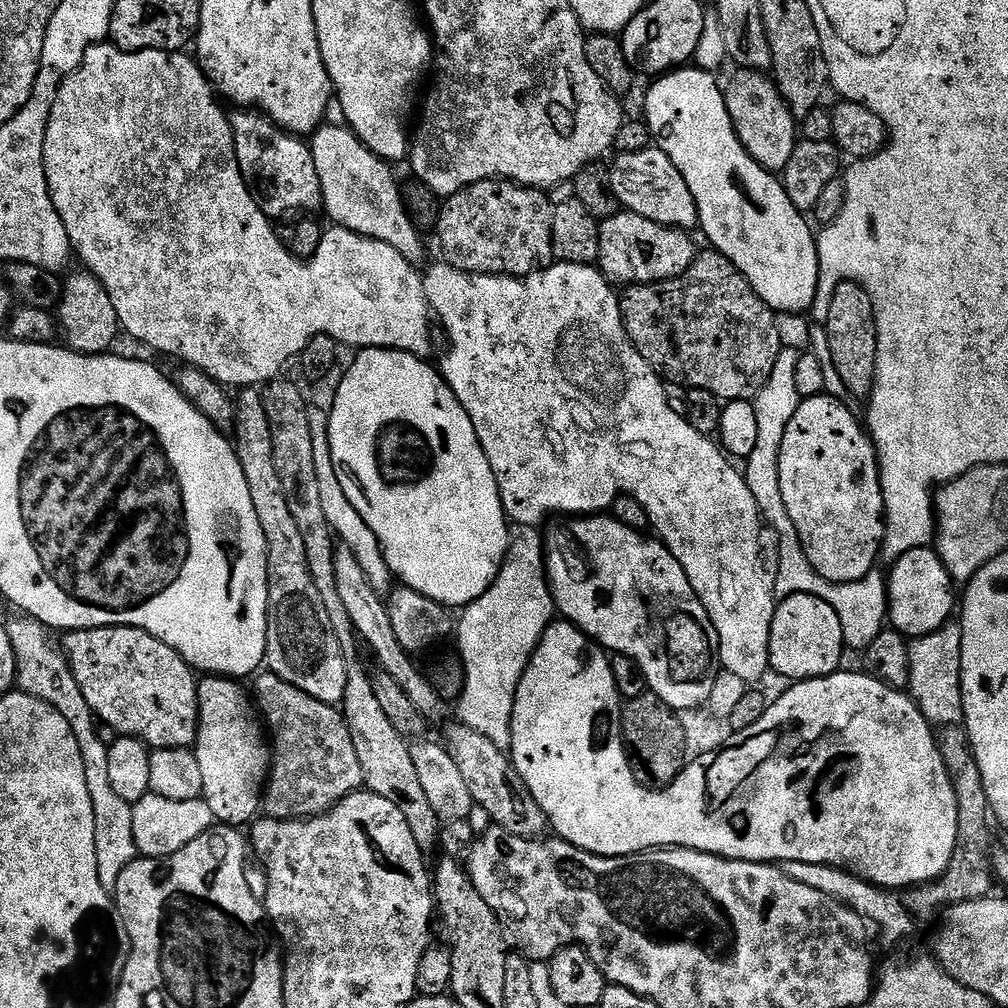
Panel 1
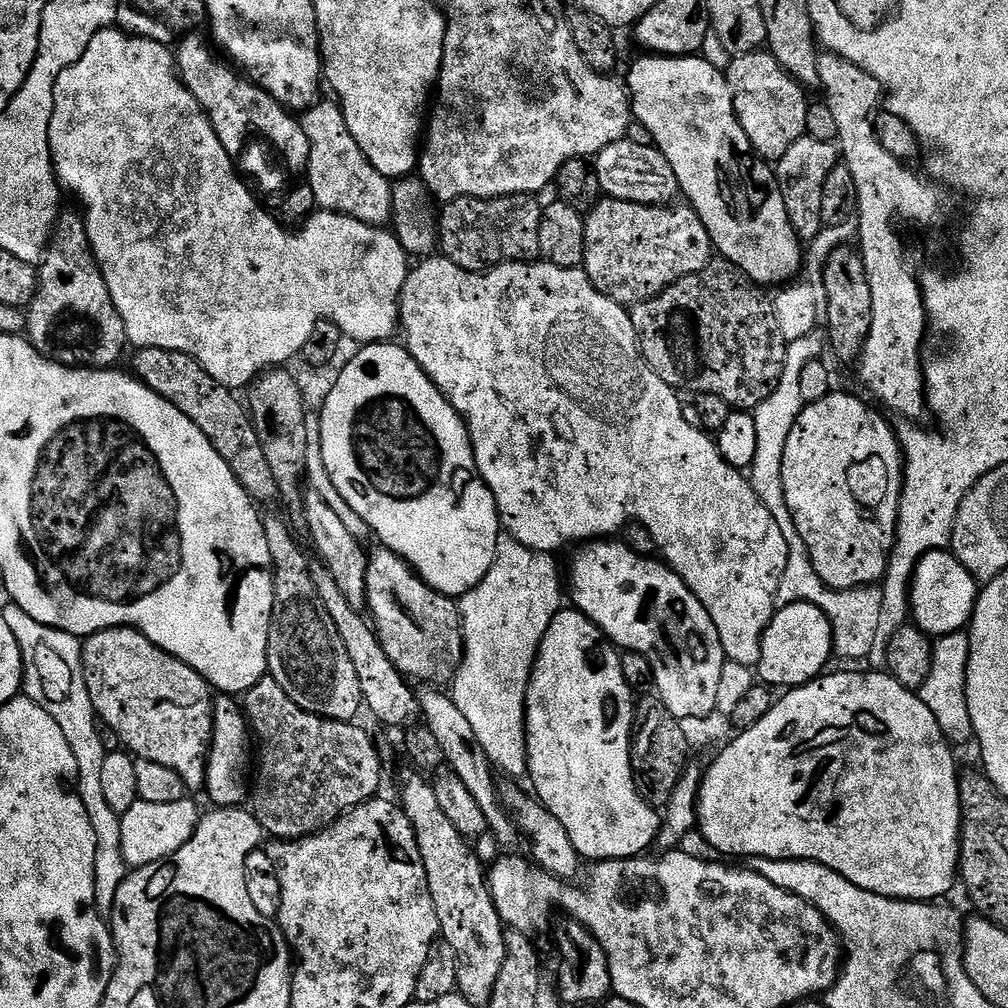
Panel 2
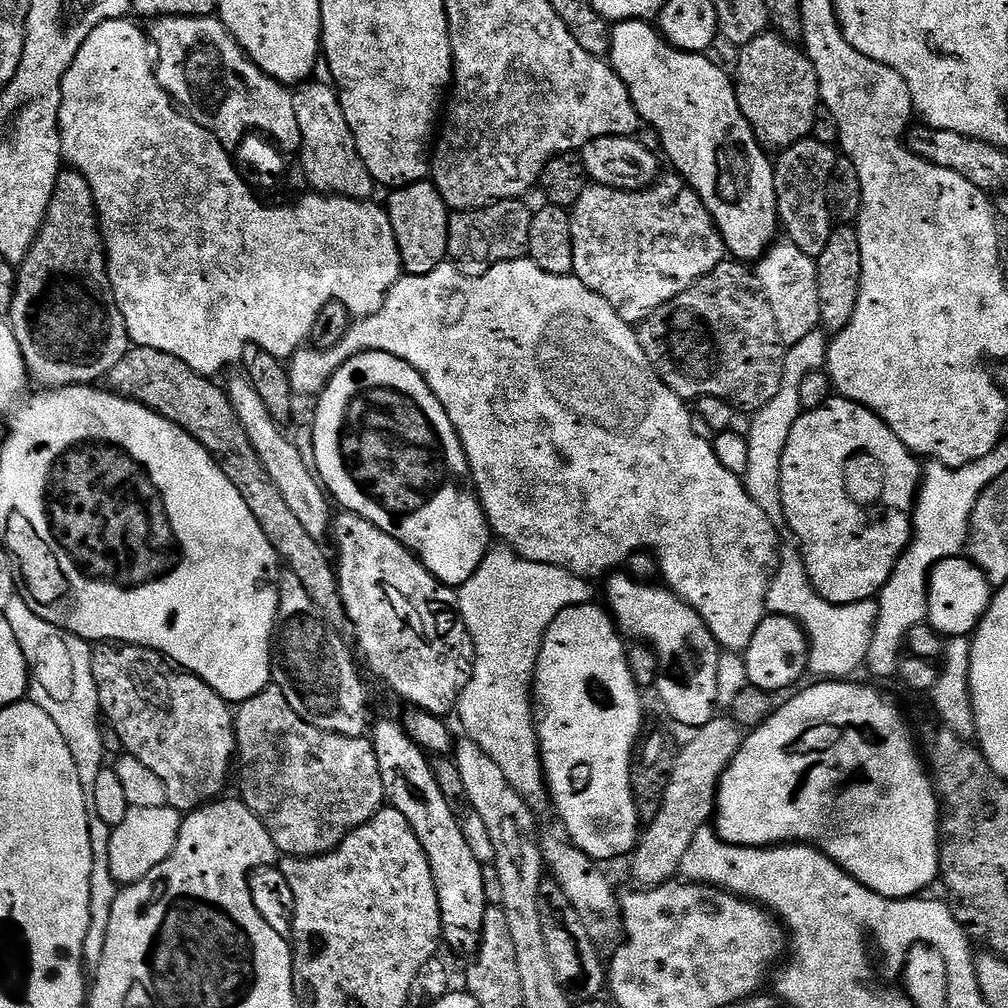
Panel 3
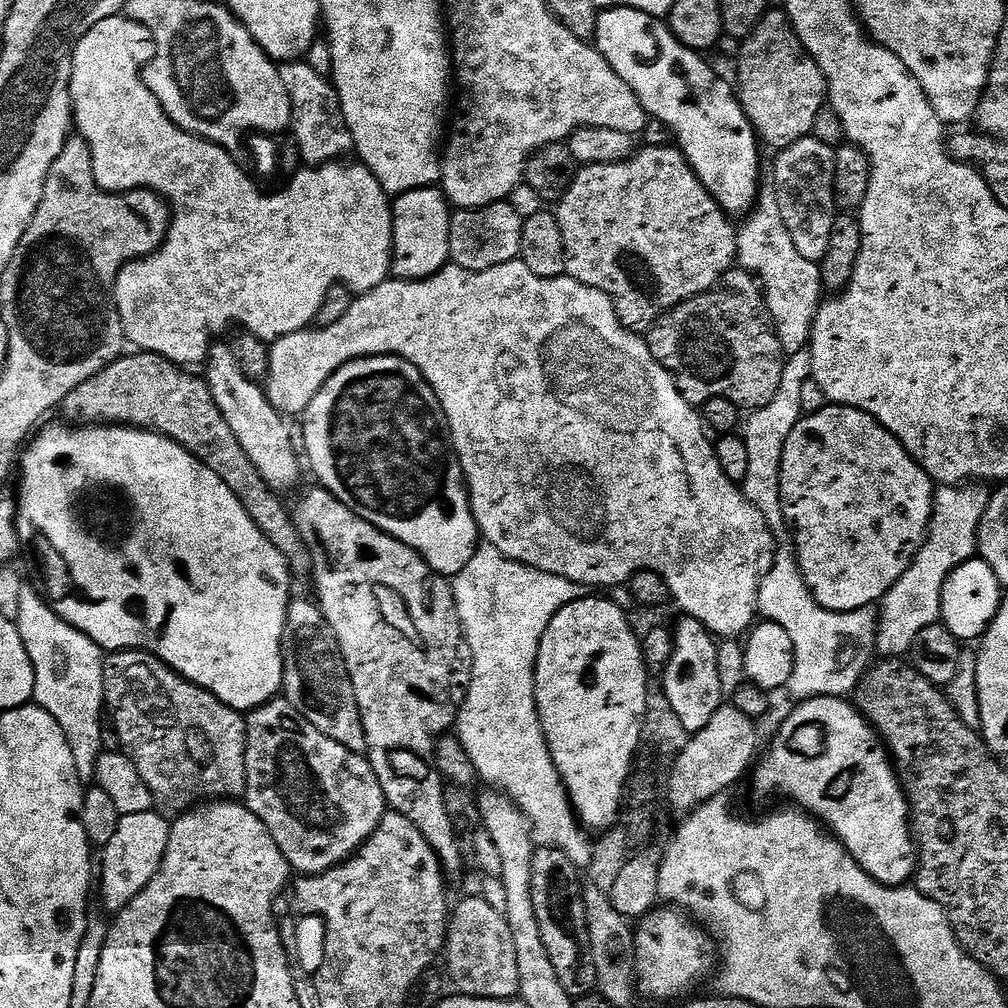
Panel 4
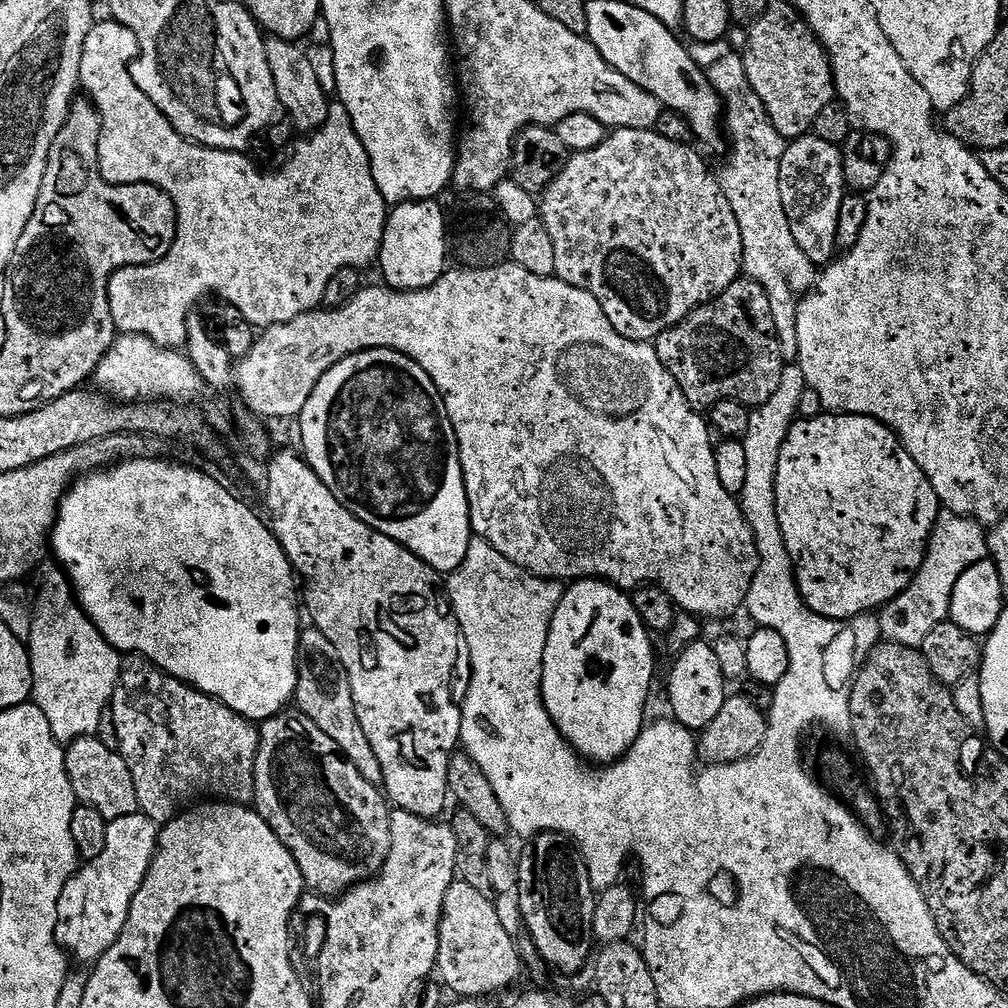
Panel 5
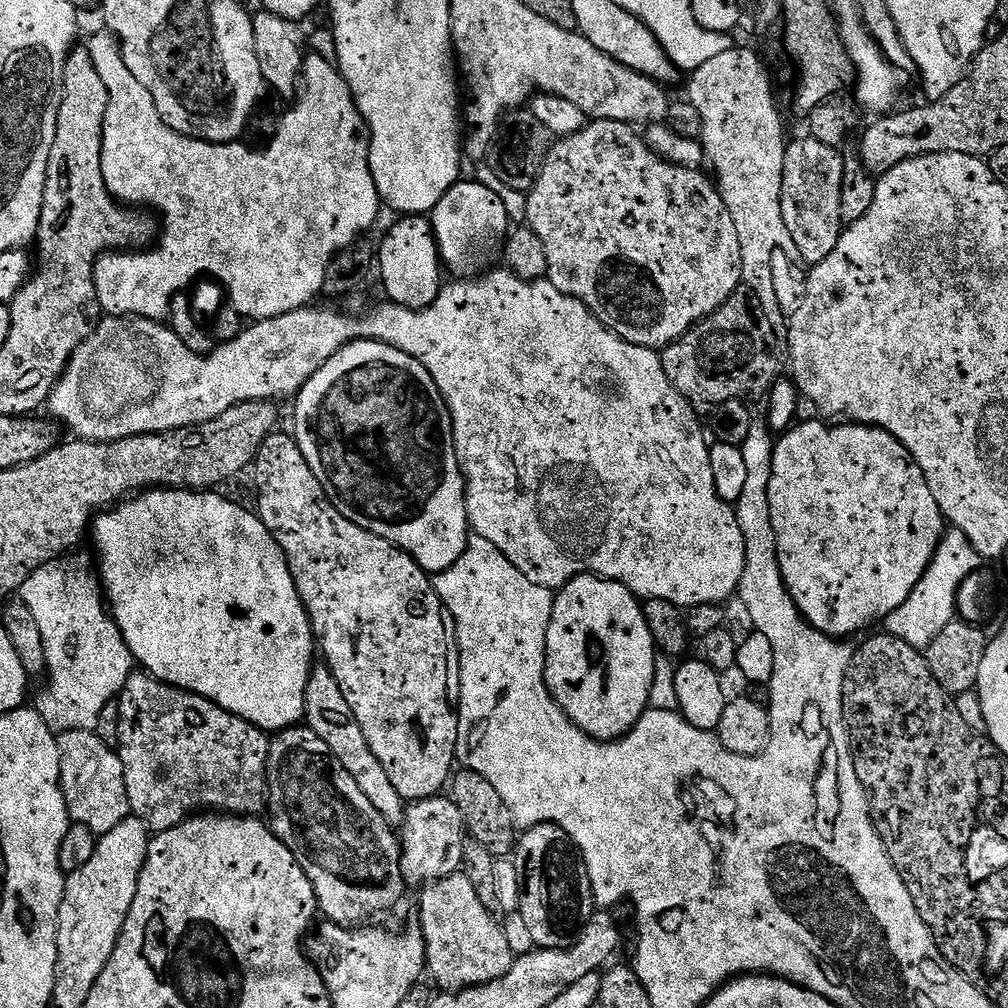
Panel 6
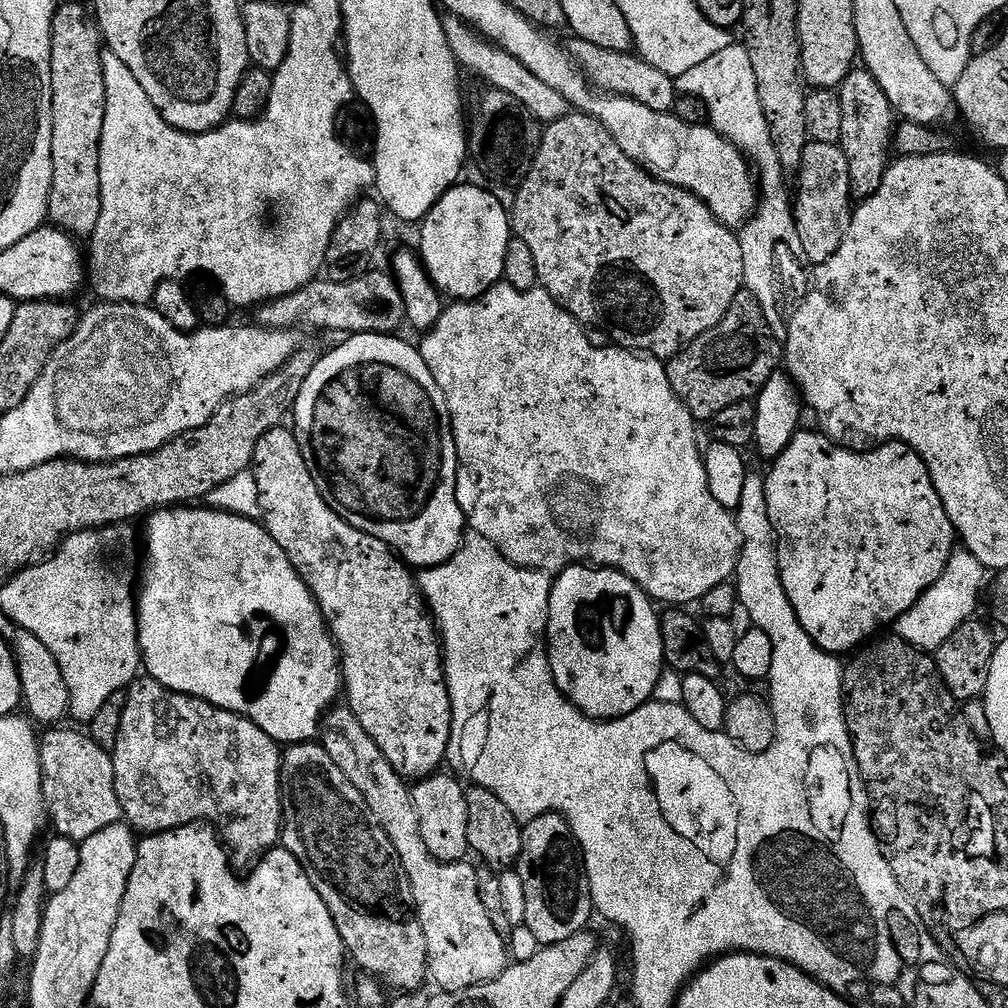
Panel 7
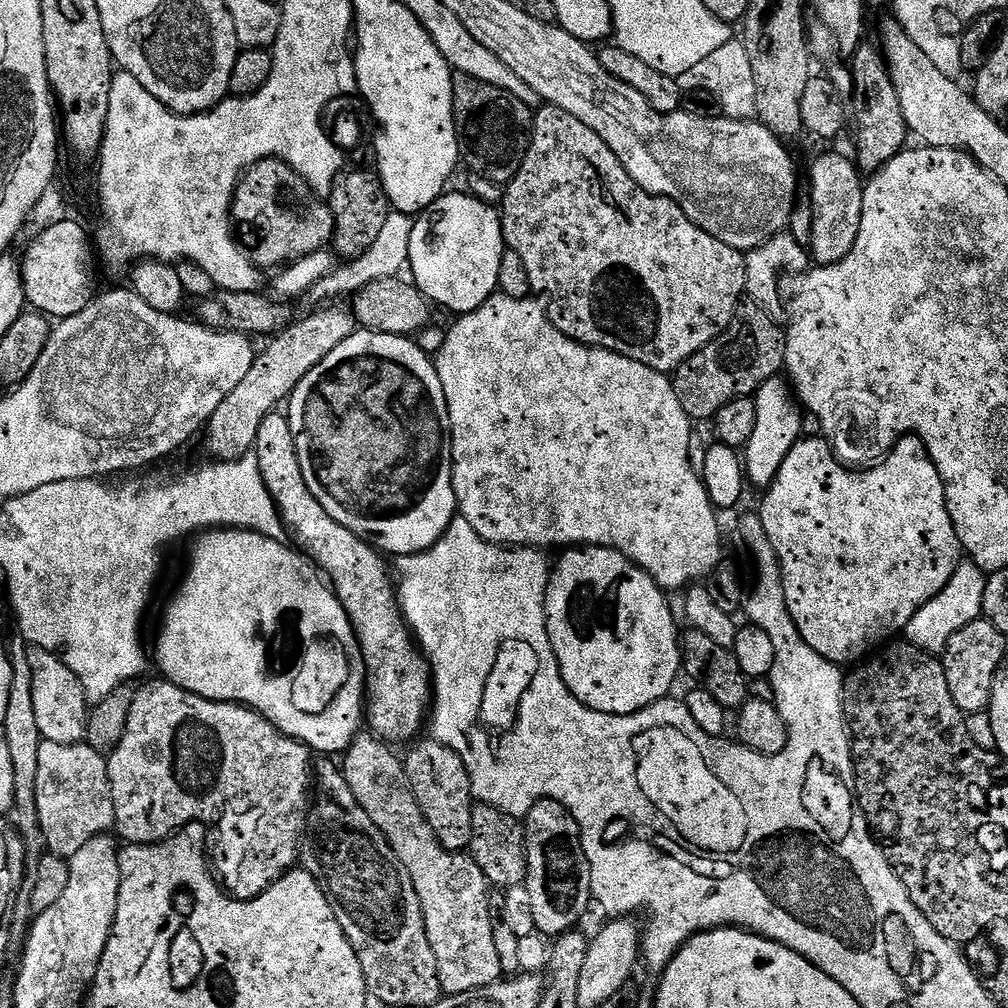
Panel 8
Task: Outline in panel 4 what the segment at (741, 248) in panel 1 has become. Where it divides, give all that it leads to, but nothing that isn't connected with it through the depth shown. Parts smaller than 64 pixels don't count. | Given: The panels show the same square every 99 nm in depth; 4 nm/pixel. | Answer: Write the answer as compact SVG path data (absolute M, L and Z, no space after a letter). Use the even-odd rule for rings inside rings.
M633 8L603 9L596 18L596 39L594 41L594 47L606 58L606 62L614 70L614 74L618 74L618 78L622 78L622 82L626 82L626 86L630 86L630 90L634 90L638 102L647 110L649 117L658 119L659 122L664 122L666 124L671 135L674 137L675 147L679 148L680 151L684 153L684 157L690 162L694 174L700 179L702 186L706 186L708 193L720 203L720 207L729 214L735 214L735 212L746 214L750 212L760 192L758 188L760 186L761 145L758 143L755 130L752 129L752 123L746 118L746 114L742 110L737 89L733 87L731 83L728 85L726 81L719 80L719 78L716 77L715 70L704 61L705 57L701 55L701 53L693 52L692 49L687 48L687 46L673 34L671 27L669 27L663 19L646 14L642 10L634 10Z

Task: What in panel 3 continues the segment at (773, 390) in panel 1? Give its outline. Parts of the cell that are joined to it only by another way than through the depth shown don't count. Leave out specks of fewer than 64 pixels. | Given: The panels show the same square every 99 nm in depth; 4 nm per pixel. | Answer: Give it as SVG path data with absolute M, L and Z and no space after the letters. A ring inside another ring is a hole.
M817 330L806 334L802 342L791 345L784 354L784 373L782 386L766 406L755 409L752 425L746 428L748 445L750 446L750 462L746 466L746 474L742 478L744 488L762 506L770 522L777 526L784 524L784 507L782 506L782 450L786 450L786 442L790 439L790 430L794 430L794 422L798 422L801 414L799 390L804 375L823 369L828 359L829 337ZM799 558L781 559L776 574L768 584L767 611L773 616L797 620L808 636L808 666L816 678L848 678L851 672L865 667L864 659L870 650L876 629L878 603L875 599L853 604L831 604L814 590L806 574L804 561Z

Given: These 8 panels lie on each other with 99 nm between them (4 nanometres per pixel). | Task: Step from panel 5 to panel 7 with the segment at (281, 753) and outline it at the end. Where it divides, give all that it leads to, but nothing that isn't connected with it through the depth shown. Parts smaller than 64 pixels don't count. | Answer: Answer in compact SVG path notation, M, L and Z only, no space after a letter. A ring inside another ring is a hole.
M289 744L283 749L280 801L284 811L282 846L298 858L310 882L314 882L314 890L322 894L322 902L326 902L326 910L330 910L334 926L338 926L338 934L351 963L353 960L363 973L379 980L389 989L396 988L392 990L397 993L421 991L425 987L424 980L426 984L429 979L428 947L426 934L422 934L420 919L416 917L416 903L406 870L402 870L402 862L398 862L398 854L394 846L390 846L386 830L382 830L380 823L370 814L354 782L350 782L350 778L334 766L334 758L326 754L323 744Z

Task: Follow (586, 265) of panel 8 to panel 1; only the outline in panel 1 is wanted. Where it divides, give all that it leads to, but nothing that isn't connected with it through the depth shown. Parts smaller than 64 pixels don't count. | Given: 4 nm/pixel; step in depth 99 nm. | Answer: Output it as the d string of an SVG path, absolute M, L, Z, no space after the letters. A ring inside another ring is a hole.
M627 210L615 212L610 218L599 221L599 225L598 267L604 277L616 286L659 284L662 280L673 280L682 275L698 255L698 247L688 237L691 235L687 231L667 228Z

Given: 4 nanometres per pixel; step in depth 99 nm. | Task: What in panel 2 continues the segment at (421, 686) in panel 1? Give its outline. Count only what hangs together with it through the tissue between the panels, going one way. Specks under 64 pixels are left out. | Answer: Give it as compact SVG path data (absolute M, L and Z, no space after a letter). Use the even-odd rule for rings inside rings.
M311 490L304 493L304 513L306 514L307 537L312 538L312 548L320 555L319 563L330 570L338 590L342 590L342 598L354 608L363 613L368 607L368 591L366 590L366 574L368 573L369 553L364 552L361 537L350 534L346 530L342 518L322 498L322 494ZM424 686L421 689L418 692L418 699L422 723L430 730L430 734L434 734L434 738L438 738L438 746L442 746L445 765L458 778L462 778L462 786L466 786L466 790L474 794L474 802L478 802L478 810L486 814L490 836L493 836L504 850L511 849L508 847L518 840L518 829L512 817L508 815L508 811L504 809L492 763L486 758L478 738L474 738L474 730L470 727L469 720L462 715L462 710L458 710L458 706L447 691L436 686Z

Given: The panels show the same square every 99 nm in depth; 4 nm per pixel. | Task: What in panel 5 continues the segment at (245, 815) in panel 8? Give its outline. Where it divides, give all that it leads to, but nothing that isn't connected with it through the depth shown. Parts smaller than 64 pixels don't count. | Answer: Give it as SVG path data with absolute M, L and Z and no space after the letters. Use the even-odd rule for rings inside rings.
M129 655L120 666L120 680L112 695L110 714L118 734L120 756L130 766L138 806L158 826L179 816L203 798L208 802L251 805L254 800L254 762L260 745L257 725L230 710L220 700L183 684L144 657Z

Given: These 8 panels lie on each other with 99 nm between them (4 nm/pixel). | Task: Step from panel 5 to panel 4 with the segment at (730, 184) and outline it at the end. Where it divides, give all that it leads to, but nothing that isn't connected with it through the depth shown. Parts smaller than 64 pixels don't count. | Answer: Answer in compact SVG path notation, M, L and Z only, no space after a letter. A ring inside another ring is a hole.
M761 195L747 213L748 221L739 225L736 234L736 258L739 267L751 272L764 290L764 301L772 315L772 322L780 336L782 350L788 356L805 351L812 338L812 323L822 303L820 265L802 258L782 222L782 210L778 210L775 195Z

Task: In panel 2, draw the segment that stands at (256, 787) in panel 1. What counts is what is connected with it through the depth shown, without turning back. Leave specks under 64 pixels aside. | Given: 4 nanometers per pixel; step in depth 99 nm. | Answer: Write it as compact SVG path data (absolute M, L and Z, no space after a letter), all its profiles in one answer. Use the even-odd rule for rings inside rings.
M220 694L212 706L212 746L208 750L208 769L204 788L217 808L238 808L249 799L250 773L254 768L254 740L243 707L231 695Z

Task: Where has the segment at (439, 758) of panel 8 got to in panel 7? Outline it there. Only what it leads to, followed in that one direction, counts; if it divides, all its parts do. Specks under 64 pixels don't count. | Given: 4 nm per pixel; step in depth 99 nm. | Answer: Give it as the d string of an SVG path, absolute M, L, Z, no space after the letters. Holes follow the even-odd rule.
M433 774L427 776L425 780L413 783L410 791L412 801L414 802L414 810L420 819L420 833L426 844L426 850L430 850L430 854L434 858L438 858L441 864L455 864L465 859L464 855L469 855L468 846L468 815L466 814L466 788L460 785L455 775Z

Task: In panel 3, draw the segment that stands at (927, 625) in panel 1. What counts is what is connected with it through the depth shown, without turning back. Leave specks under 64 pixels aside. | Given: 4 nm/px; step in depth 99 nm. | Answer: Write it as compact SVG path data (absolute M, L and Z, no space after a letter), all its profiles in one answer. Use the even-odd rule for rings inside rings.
M967 557L944 559L935 565L929 576L927 623L945 638L969 635L988 612L993 595L988 579Z

